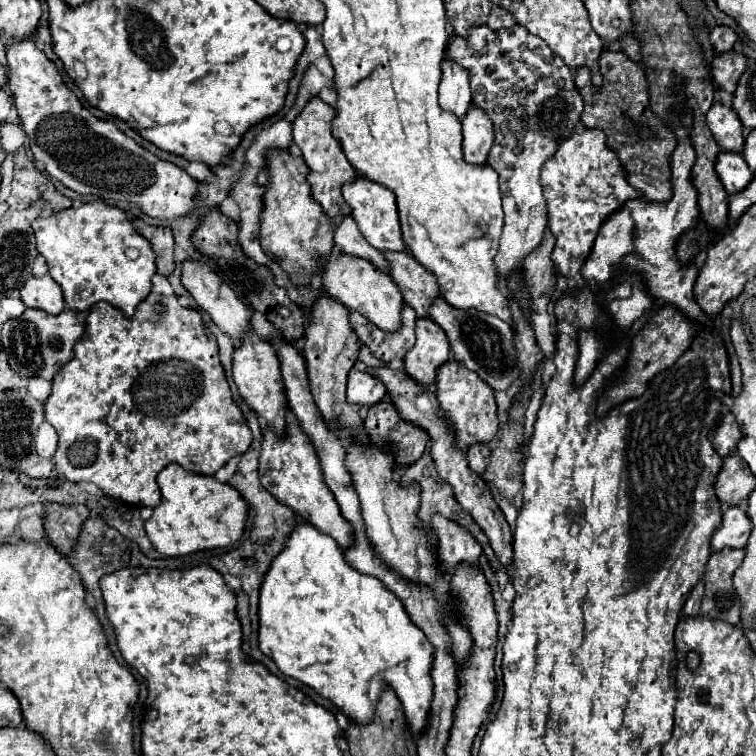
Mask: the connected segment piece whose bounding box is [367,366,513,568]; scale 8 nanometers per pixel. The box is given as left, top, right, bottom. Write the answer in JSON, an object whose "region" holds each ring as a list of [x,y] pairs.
{"region":[[[383,366],[383,368],[367,368],[367,372],[371,376],[375,376],[375,378],[379,378],[385,384],[387,396],[391,398],[393,406],[397,408],[397,412],[399,412],[399,416],[403,420],[427,430],[427,434],[431,438],[429,452],[431,452],[431,458],[435,462],[435,468],[437,468],[439,476],[451,484],[457,502],[463,506],[463,510],[467,510],[473,516],[473,520],[485,532],[495,556],[499,558],[499,562],[505,568],[509,568],[513,564],[513,546],[511,546],[513,544],[513,534],[511,534],[511,528],[509,528],[503,512],[499,510],[489,486],[483,482],[483,478],[477,472],[469,470],[467,452],[457,452],[457,448],[455,448],[455,432],[451,432],[451,424],[447,424],[447,420],[443,420],[443,412],[439,412],[437,396],[433,392],[425,390],[415,380],[411,380],[401,370],[391,370],[389,366]]]}

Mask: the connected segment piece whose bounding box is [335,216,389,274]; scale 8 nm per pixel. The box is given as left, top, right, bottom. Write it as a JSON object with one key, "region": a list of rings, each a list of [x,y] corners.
{"region":[[[347,216],[347,220],[343,220],[343,224],[335,226],[335,246],[339,250],[343,250],[345,254],[365,258],[367,262],[375,264],[375,268],[389,274],[389,262],[385,260],[385,256],[379,250],[371,248],[371,244],[367,244],[367,240],[363,240],[363,236],[351,216]]]}

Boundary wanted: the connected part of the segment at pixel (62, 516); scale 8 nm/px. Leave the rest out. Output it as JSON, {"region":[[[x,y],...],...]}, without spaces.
{"region":[[[53,504],[53,510],[45,514],[45,532],[53,546],[69,556],[77,544],[83,522],[91,516],[87,506],[59,506]]]}

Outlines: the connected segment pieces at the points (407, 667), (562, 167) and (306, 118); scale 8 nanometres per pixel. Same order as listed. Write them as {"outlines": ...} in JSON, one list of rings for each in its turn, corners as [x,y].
{"outlines":[[[[299,522],[293,528],[283,552],[265,576],[259,600],[259,648],[285,676],[297,678],[313,688],[355,724],[369,724],[375,718],[375,706],[383,688],[393,688],[403,704],[413,736],[421,736],[427,726],[433,700],[433,680],[429,676],[433,664],[431,644],[423,632],[411,624],[411,618],[403,612],[403,602],[375,576],[351,568],[339,544],[311,524]]],[[[583,126],[577,128],[571,138],[563,140],[555,156],[545,162],[541,186],[547,200],[549,228],[557,238],[551,260],[561,276],[569,276],[575,286],[581,288],[583,280],[579,270],[593,248],[601,224],[613,212],[621,210],[627,200],[639,198],[641,192],[627,182],[627,172],[617,154],[607,146],[605,134]]],[[[313,98],[305,110],[297,116],[297,120],[293,122],[293,142],[301,148],[303,158],[307,162],[307,166],[311,168],[309,172],[309,184],[311,184],[311,192],[313,198],[325,208],[325,212],[331,216],[331,220],[339,222],[343,216],[341,212],[351,212],[351,208],[345,204],[343,196],[341,196],[341,186],[349,184],[355,180],[355,170],[353,166],[347,162],[341,146],[337,144],[337,140],[331,134],[331,122],[335,118],[335,110],[325,104],[321,98]]]]}

